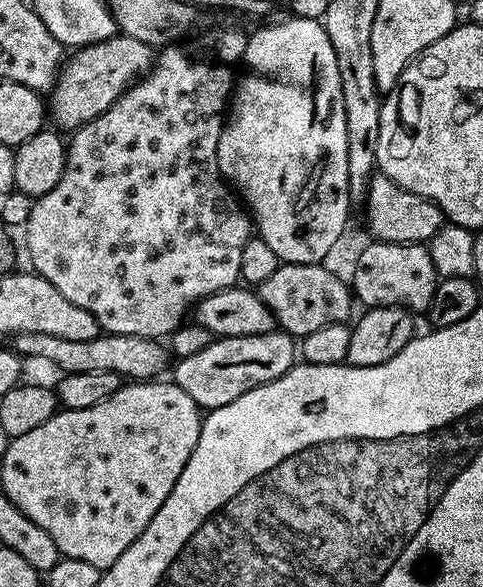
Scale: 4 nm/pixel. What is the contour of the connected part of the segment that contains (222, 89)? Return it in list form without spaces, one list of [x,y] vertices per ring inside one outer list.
[[[225,27],[216,35],[212,29],[198,34],[192,41],[180,45],[160,48],[151,70],[136,83],[131,84],[121,96],[99,117],[90,123],[76,128],[72,132],[65,152],[65,168],[63,177],[59,177],[59,185],[51,189],[51,193],[36,196],[31,209],[31,217],[27,217],[23,234],[25,247],[29,250],[32,270],[41,275],[67,301],[79,305],[79,309],[87,309],[91,317],[95,317],[98,328],[111,335],[134,335],[160,340],[168,337],[186,322],[191,308],[203,297],[211,293],[219,293],[228,287],[238,286],[241,279],[240,263],[243,262],[243,245],[251,237],[251,215],[243,206],[242,200],[231,190],[217,164],[217,146],[221,136],[223,120],[227,115],[227,108],[231,103],[231,96],[235,91],[235,75],[229,67],[221,67],[221,63],[240,64],[245,57],[246,32],[236,31],[233,27]]]

